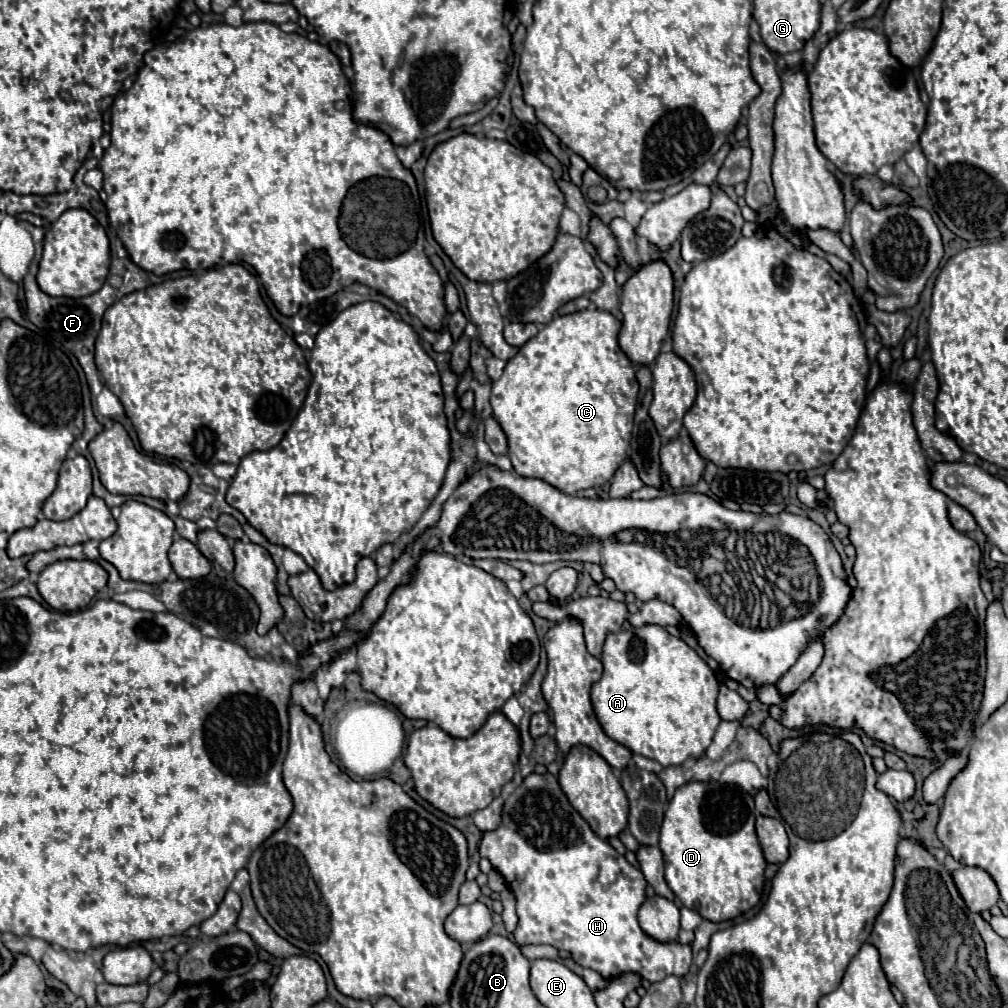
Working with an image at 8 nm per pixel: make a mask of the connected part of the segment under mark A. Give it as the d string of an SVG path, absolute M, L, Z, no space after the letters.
M640 626L616 632L604 642L602 664L602 678L594 682L590 696L596 718L612 740L620 742L634 754L660 762L662 766L680 766L688 758L700 758L706 754L720 724L716 712L718 680L710 666L684 640L668 634L662 626Z

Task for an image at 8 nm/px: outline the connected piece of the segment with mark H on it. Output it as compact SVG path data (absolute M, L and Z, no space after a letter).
M532 772L532 774L528 774L526 778L524 778L524 782L514 790L514 794L512 796L508 796L508 800L506 800L506 804L504 804L504 810L502 810L502 826L500 828L496 828L496 830L492 830L492 832L484 832L484 836L482 836L482 842L480 842L480 856L486 856L490 862L492 862L492 866L494 866L494 870L498 870L502 876L504 876L504 880L506 880L506 884L508 884L508 888L514 892L514 896L516 896L516 912L518 912L518 918L520 918L520 922L518 922L518 928L514 930L514 940L516 940L516 944L550 944L550 946L554 946L554 948L564 948L564 950L568 950L570 954L572 954L572 958L574 958L574 962L578 962L580 966L584 966L584 968L592 968L592 970L596 970L596 972L600 972L604 978L618 978L620 974L626 974L626 972L636 972L636 974L640 974L644 980L650 980L650 982L660 982L660 980L664 980L666 976L678 976L678 978L682 978L686 972L688 972L688 968L690 968L690 964L692 964L692 948L688 946L688 944L680 944L680 942L658 942L656 938L652 938L652 936L648 936L642 928L640 928L640 924L638 924L638 908L640 908L640 904L644 902L644 898L646 898L646 894L644 894L644 888L646 888L646 880L644 880L644 876L642 876L642 872L638 870L638 868L634 868L622 854L618 854L610 844L608 844L608 840L604 840L604 838L600 838L592 828L590 828L590 824L572 808L572 804L568 802L568 798L564 796L564 792L560 790L560 786L558 786L558 778L556 776L552 776L552 774L536 774L536 772Z

